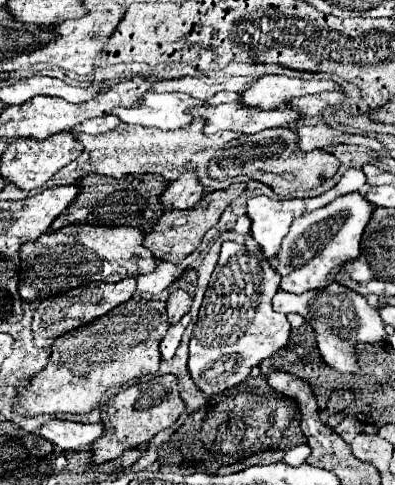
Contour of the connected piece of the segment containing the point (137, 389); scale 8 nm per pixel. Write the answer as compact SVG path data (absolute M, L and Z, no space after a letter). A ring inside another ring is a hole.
M161 375L147 383L139 383L125 391L119 391L117 395L113 395L113 399L109 399L101 407L101 423L105 431L91 445L91 451L93 451L91 463L101 465L105 461L119 457L127 449L145 445L159 431L165 431L167 427L171 427L183 411L185 411L185 403L177 395L177 379L173 375Z

